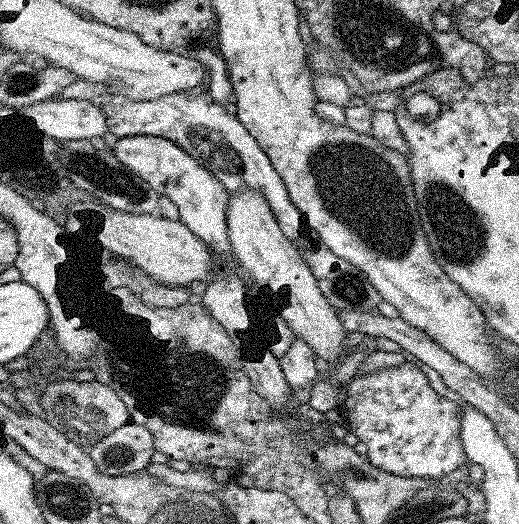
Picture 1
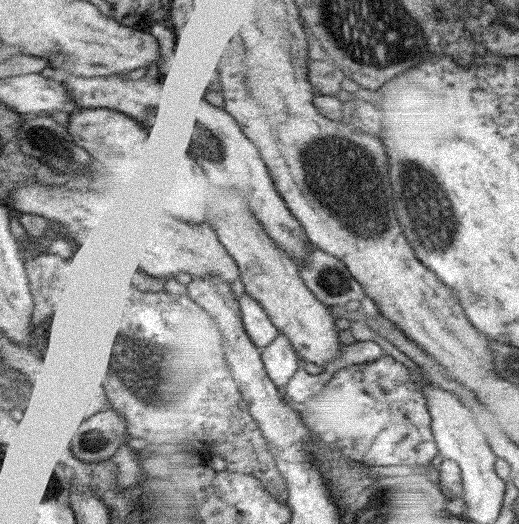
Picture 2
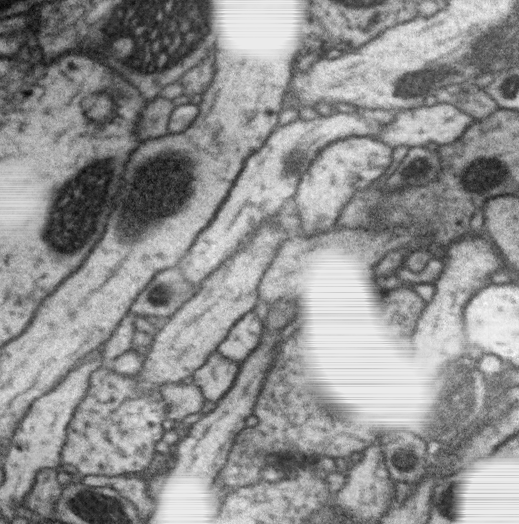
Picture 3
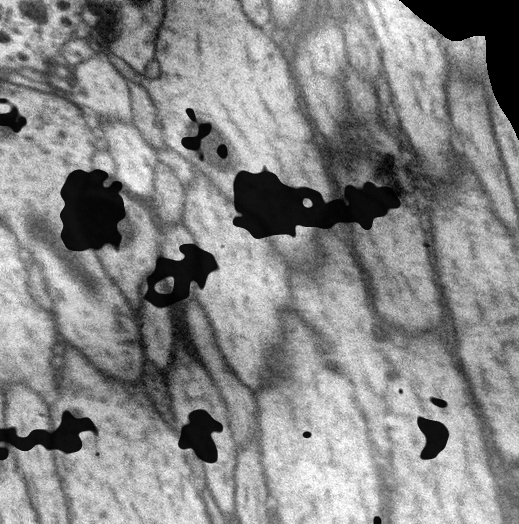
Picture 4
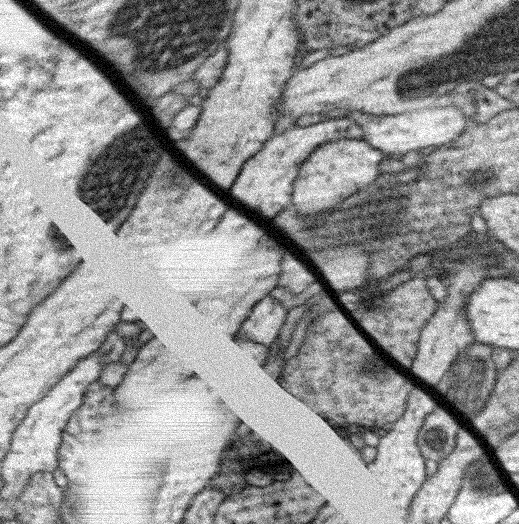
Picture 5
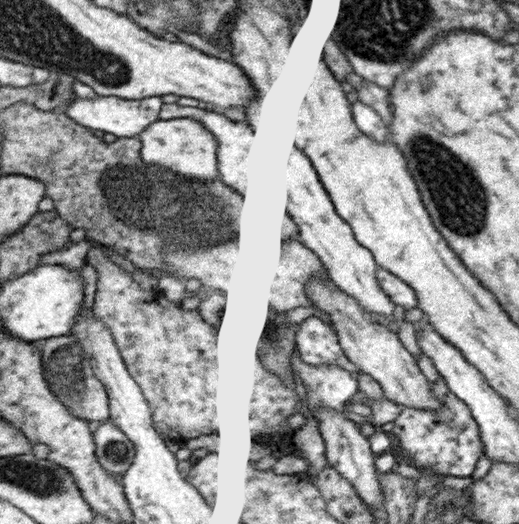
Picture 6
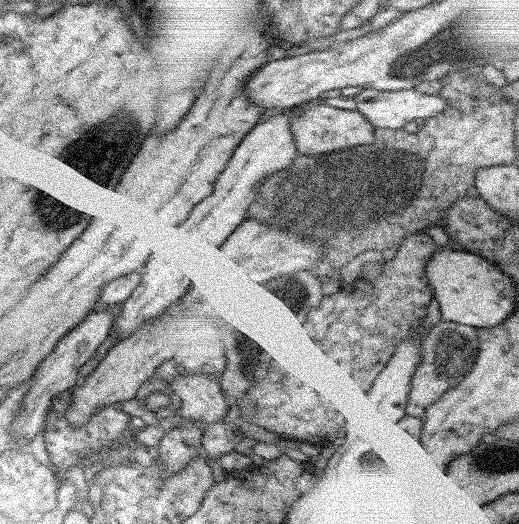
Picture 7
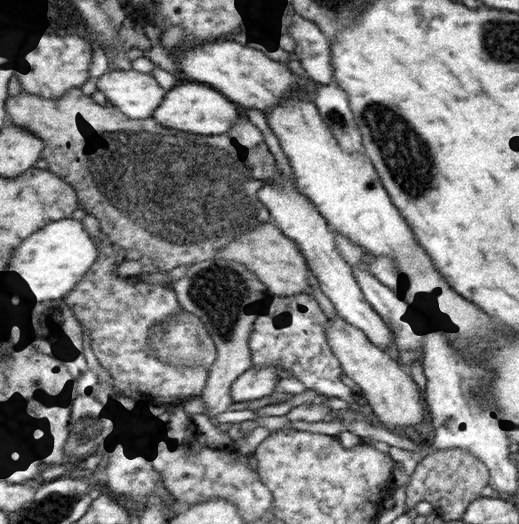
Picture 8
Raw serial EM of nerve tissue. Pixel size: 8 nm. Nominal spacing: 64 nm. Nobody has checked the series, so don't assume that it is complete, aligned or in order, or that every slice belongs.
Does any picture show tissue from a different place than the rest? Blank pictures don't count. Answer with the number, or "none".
4

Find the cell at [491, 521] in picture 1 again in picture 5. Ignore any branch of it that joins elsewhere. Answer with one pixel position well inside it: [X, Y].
[33, 449]

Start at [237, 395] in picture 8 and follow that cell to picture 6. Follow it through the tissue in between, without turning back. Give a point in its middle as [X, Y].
[327, 387]

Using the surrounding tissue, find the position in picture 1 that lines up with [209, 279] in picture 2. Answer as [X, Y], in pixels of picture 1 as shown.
[226, 292]

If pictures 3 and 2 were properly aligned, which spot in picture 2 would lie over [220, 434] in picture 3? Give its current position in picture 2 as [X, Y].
[270, 421]

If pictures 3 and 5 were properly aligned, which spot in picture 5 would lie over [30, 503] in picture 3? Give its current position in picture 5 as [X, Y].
[26, 506]

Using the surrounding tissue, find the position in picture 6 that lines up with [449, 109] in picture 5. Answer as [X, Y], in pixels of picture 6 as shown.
[79, 96]

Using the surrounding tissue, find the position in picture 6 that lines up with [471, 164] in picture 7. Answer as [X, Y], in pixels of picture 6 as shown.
[49, 173]

